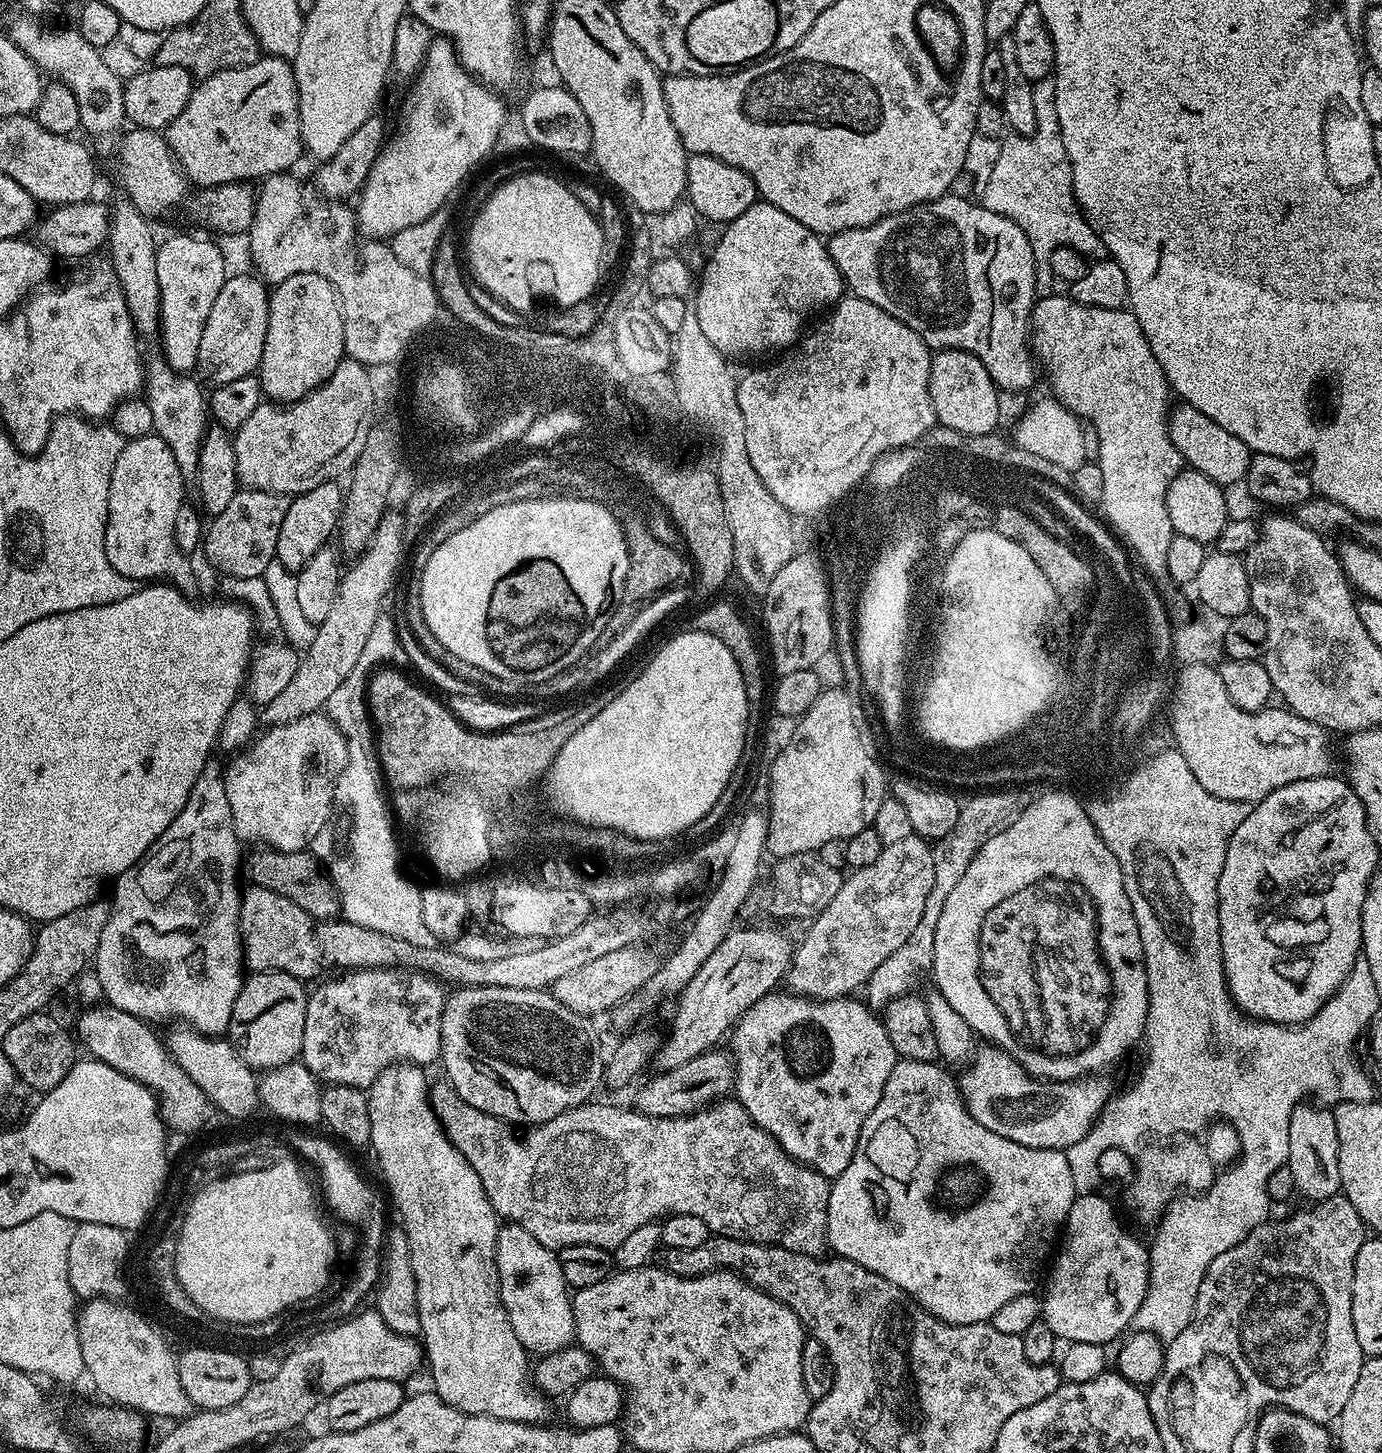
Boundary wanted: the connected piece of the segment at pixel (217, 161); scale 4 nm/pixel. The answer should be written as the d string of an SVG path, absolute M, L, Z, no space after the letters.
M261 55L260 59L241 68L231 68L205 76L193 87L190 102L166 129L166 139L181 172L201 189L220 184L263 181L265 176L288 172L300 156L305 155L300 133L298 90L291 63L283 56Z

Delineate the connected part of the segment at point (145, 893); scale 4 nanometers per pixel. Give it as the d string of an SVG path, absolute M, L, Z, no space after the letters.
M210 758L202 773L191 787L190 796L186 806L179 812L174 822L156 839L155 843L146 850L146 854L136 863L135 868L126 870L114 881L116 893L110 896L112 913L106 922L106 930L102 930L102 938L98 942L94 971L98 974L98 982L102 982L104 1000L109 1005L126 1014L134 1014L139 1020L153 1022L152 1020L176 1020L181 1025L193 1028L195 1032L201 1032L203 1036L223 1037L230 1026L230 1018L234 1010L234 1002L242 990L246 979L246 965L244 962L244 948L240 945L240 897L242 895L242 842L233 824L233 811L230 810L230 802L227 801L224 782L223 765Z

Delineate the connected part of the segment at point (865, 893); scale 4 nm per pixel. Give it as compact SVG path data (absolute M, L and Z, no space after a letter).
M913 834L902 838L902 842L885 844L882 854L878 854L877 860L872 865L862 866L849 871L845 875L842 890L838 890L834 902L830 902L830 906L826 906L826 910L819 912L809 923L812 925L809 926L804 941L798 944L798 947L792 953L792 965L788 967L786 984L795 995L809 996L811 1000L837 1000L839 996L851 997L855 993L852 992L855 988L863 989L867 985L868 979L874 974L874 970L878 970L878 966L882 966L882 962L886 962L886 958L890 958L890 954L894 954L894 950L898 950L898 946L902 946L902 942L906 942L906 938L910 938L910 934L914 934L914 926L918 926L918 921L922 918L922 910L926 908L926 898L930 898L930 890L934 886L934 854L932 849L933 845L929 841Z

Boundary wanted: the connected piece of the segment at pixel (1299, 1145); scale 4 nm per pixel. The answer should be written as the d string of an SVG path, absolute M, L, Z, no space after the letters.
M1301 1102L1294 1106L1290 1114L1290 1150L1286 1172L1292 1175L1292 1184L1305 1196L1305 1201L1319 1202L1329 1200L1340 1192L1338 1178L1338 1126L1334 1126L1334 1114L1327 1107L1315 1108L1309 1102Z

